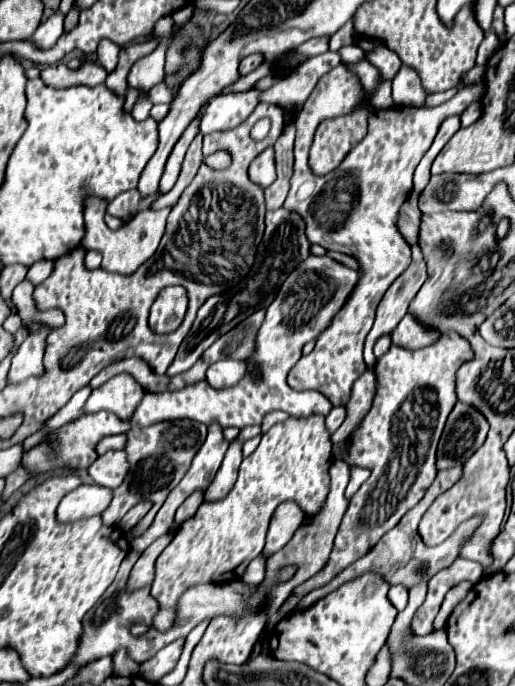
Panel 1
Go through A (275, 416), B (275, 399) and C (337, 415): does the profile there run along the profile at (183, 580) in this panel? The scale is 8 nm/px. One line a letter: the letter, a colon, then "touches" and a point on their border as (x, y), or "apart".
A: touches (275, 424)
B: touches (308, 415)
C: touches (326, 426)

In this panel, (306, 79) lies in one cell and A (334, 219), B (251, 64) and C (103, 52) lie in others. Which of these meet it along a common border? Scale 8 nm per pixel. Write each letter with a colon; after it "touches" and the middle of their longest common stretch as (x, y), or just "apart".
A: touches (317, 82)
B: apart
C: apart

